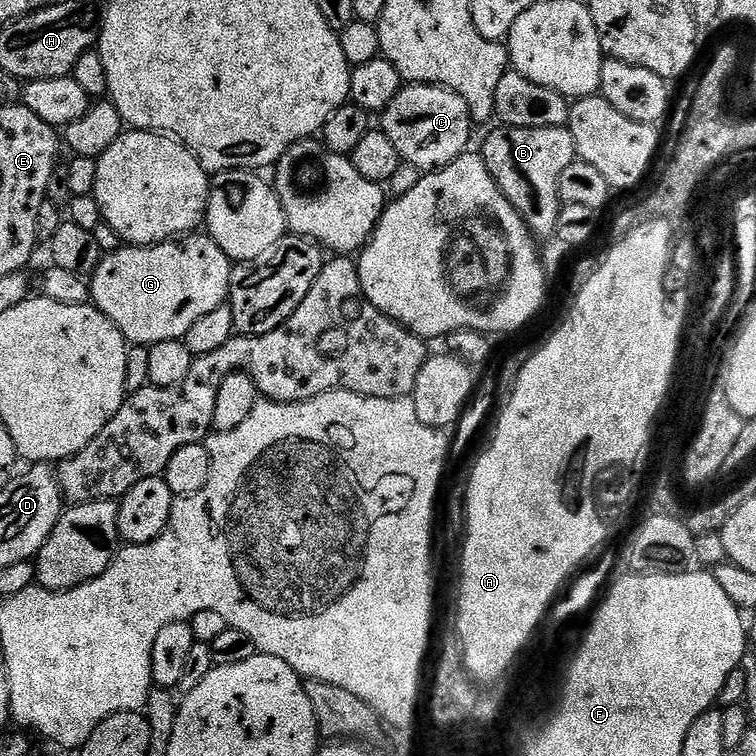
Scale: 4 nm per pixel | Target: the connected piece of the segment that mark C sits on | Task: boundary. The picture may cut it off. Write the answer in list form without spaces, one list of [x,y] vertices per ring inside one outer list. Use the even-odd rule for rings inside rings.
[[[408,84],[401,87],[394,102],[390,102],[388,109],[382,113],[382,120],[384,120],[382,130],[386,138],[394,142],[394,150],[398,150],[401,161],[412,164],[424,174],[444,168],[469,151],[468,139],[472,136],[472,128],[474,129],[474,121],[468,112],[466,102],[462,102],[462,98],[449,88],[437,88],[435,84]]]

